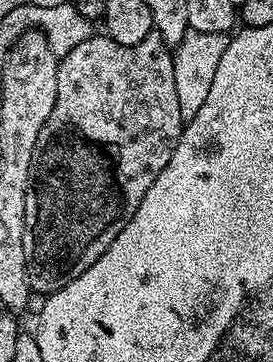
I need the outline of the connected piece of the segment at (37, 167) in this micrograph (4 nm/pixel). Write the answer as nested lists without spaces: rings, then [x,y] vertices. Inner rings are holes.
[[[93,35],[59,61],[57,99],[41,135],[37,135],[25,195],[25,271],[32,294],[55,293],[77,279],[81,271],[93,267],[131,222],[145,191],[153,187],[153,179],[165,171],[185,124],[181,103],[177,103],[176,72],[172,50],[157,35],[132,45]]]

